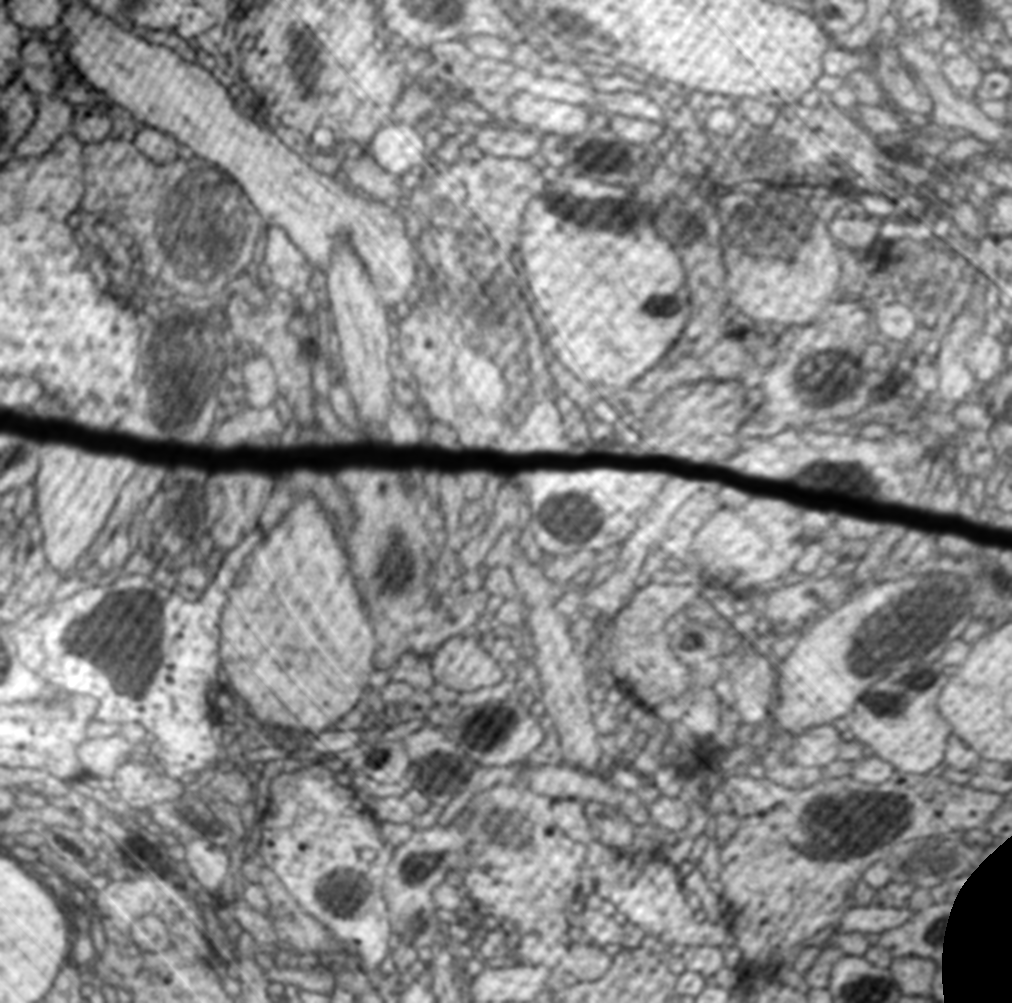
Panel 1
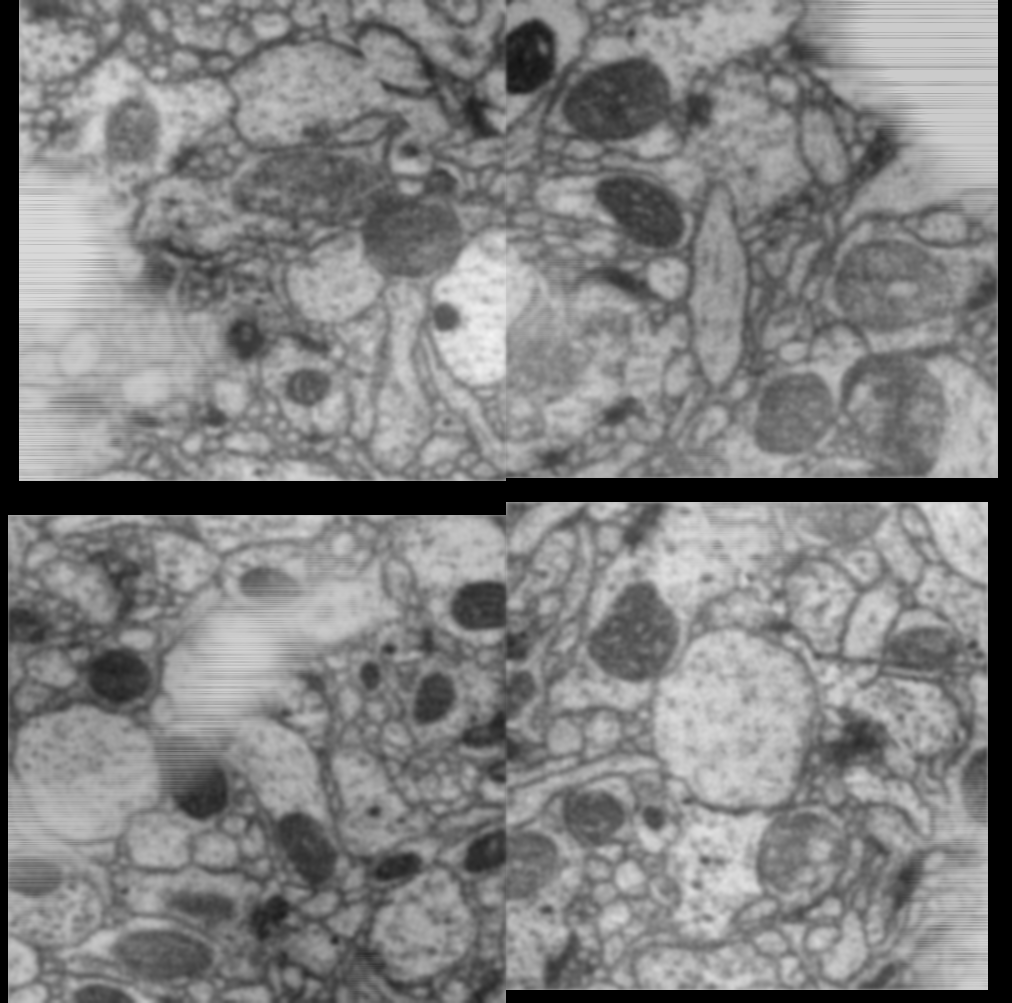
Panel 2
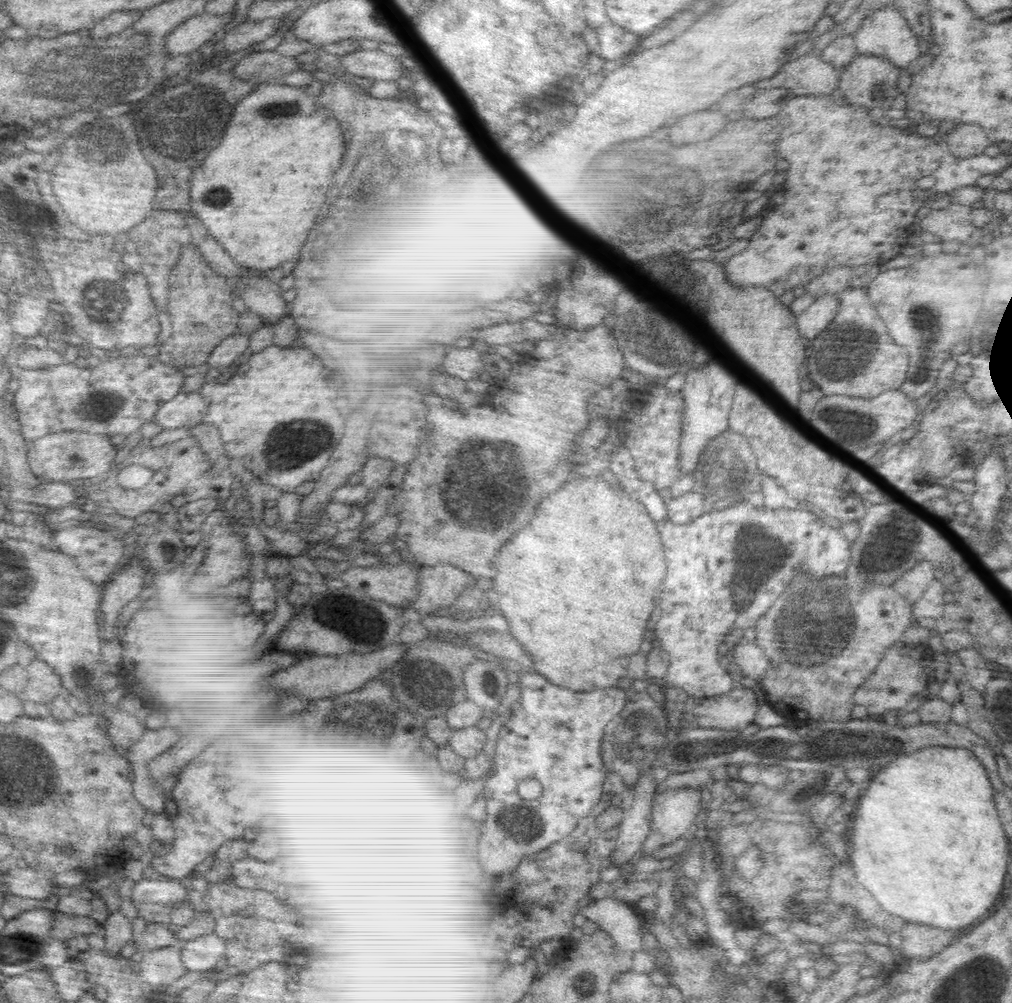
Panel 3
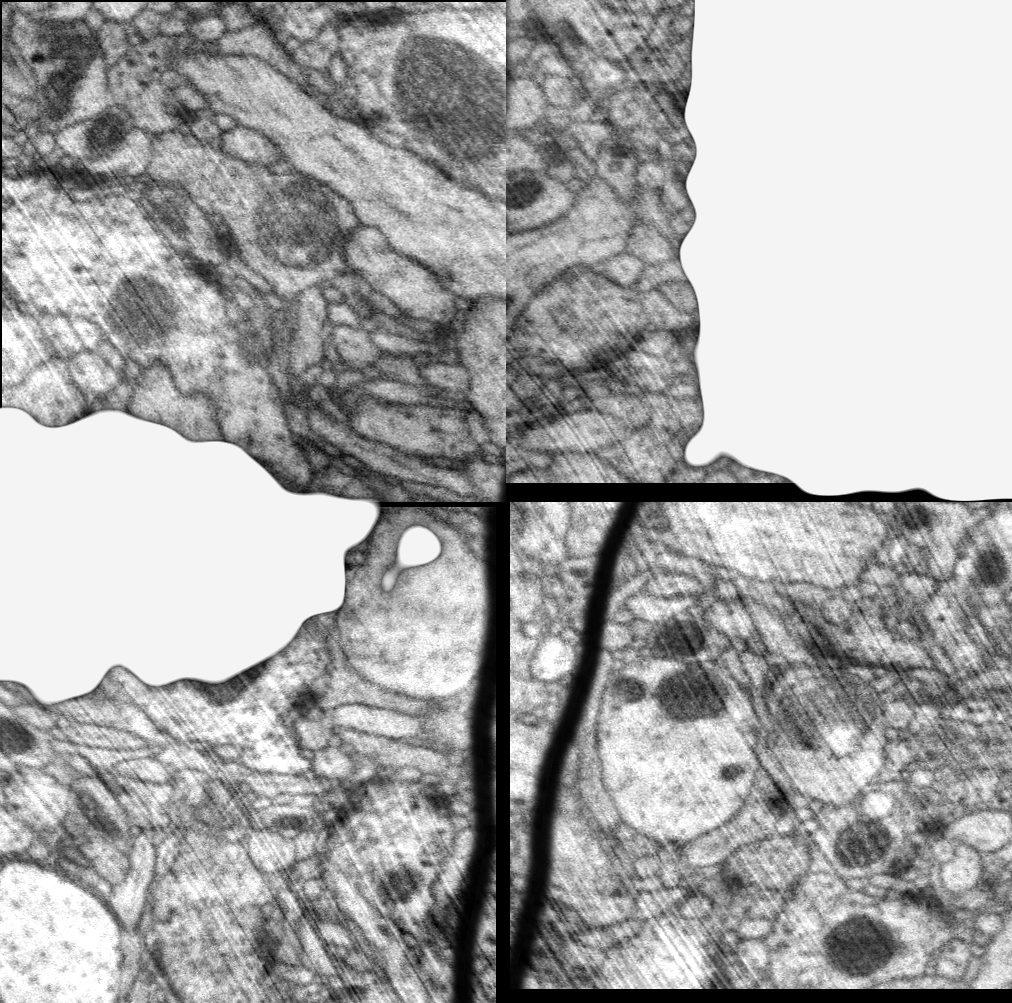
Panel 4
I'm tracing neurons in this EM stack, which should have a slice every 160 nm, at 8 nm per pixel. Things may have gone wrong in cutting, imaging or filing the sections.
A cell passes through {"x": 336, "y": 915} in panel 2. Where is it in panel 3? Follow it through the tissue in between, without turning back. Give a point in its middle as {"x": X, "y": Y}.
{"x": 165, "y": 766}

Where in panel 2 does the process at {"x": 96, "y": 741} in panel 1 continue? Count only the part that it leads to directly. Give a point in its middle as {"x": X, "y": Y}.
{"x": 900, "y": 760}

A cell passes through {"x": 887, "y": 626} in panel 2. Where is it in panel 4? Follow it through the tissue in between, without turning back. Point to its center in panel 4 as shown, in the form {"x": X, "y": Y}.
{"x": 101, "y": 259}

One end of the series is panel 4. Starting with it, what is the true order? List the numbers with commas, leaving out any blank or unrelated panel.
4, 1, 3, 2

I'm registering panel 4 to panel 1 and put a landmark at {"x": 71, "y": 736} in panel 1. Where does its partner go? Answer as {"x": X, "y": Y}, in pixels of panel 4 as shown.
{"x": 147, "y": 748}

